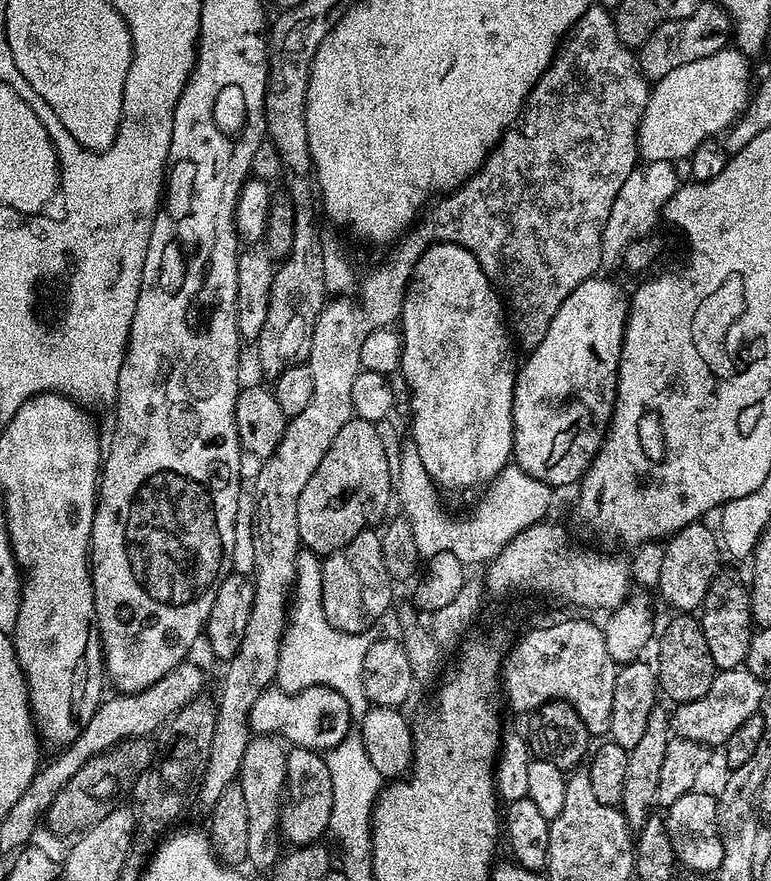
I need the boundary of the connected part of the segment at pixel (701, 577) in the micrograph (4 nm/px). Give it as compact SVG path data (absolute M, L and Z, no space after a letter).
M704 522L688 524L664 544L662 574L656 579L655 587L660 588L661 598L670 607L676 608L672 610L680 614L695 613L703 605L708 587L722 568L722 548L718 543L717 533L713 529L711 532L706 525Z

